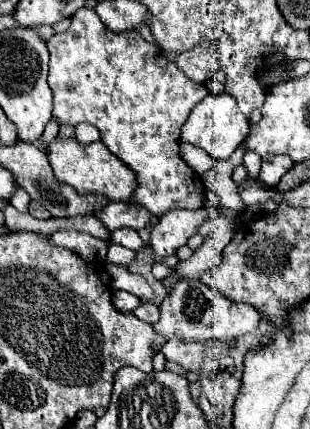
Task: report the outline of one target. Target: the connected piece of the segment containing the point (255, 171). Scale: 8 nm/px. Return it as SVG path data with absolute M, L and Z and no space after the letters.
M246 151L244 155L244 166L247 169L250 178L258 178L262 165L262 159L254 151Z

